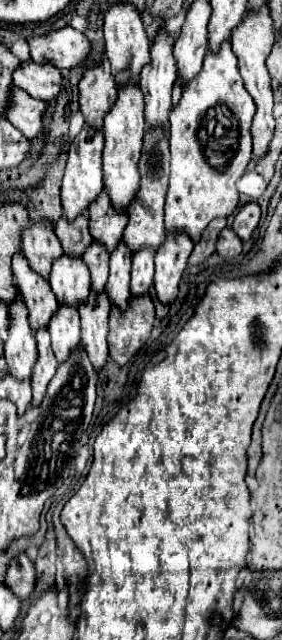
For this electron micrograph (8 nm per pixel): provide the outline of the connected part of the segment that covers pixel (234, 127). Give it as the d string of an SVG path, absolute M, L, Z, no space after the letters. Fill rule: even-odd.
M225 40L217 52L213 52L211 48L207 48L207 54L205 54L205 60L203 60L203 68L201 72L189 80L183 88L183 96L181 100L177 102L177 106L173 106L171 114L169 114L169 130L171 130L171 182L169 182L169 192L167 192L167 202L165 202L165 228L167 230L185 230L193 242L197 242L201 238L201 232L205 230L205 226L213 220L213 218L227 218L235 208L237 208L237 202L239 202L239 192L237 192L237 178L247 170L247 164L251 160L251 122L253 122L253 114L255 114L255 104L251 100L251 94L245 90L243 86L243 78L237 70L237 60L235 60L235 54L231 52L231 44Z

